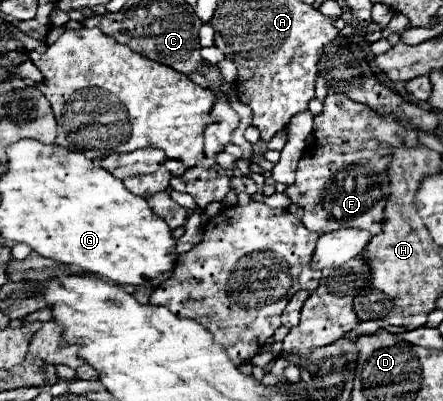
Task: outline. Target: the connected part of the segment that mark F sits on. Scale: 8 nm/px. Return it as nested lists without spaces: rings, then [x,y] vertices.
[[[329,92],[323,112],[315,116],[313,124],[313,136],[317,142],[313,142],[307,150],[313,150],[315,162],[313,164],[303,164],[297,168],[297,180],[287,186],[285,194],[289,200],[305,210],[303,214],[303,224],[309,230],[317,232],[329,232],[337,228],[361,228],[371,234],[381,232],[381,222],[383,222],[383,204],[385,198],[389,196],[389,178],[387,178],[387,166],[391,160],[393,146],[417,146],[417,134],[409,128],[403,128],[395,122],[395,116],[381,116],[379,112],[373,112],[369,106],[353,102],[341,94]]]

